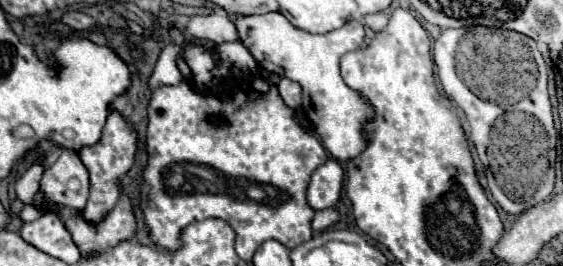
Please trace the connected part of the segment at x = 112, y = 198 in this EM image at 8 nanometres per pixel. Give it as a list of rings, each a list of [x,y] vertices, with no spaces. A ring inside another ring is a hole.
[[[113,110],[111,116],[107,118],[107,124],[103,128],[101,140],[97,144],[93,144],[93,146],[81,148],[79,156],[81,156],[81,160],[87,166],[89,176],[91,176],[91,196],[87,200],[87,206],[81,212],[81,216],[87,222],[97,224],[117,204],[117,200],[119,200],[119,178],[135,162],[135,144],[137,144],[137,134],[135,134],[133,126],[125,118],[121,118],[121,114],[117,110]]]

